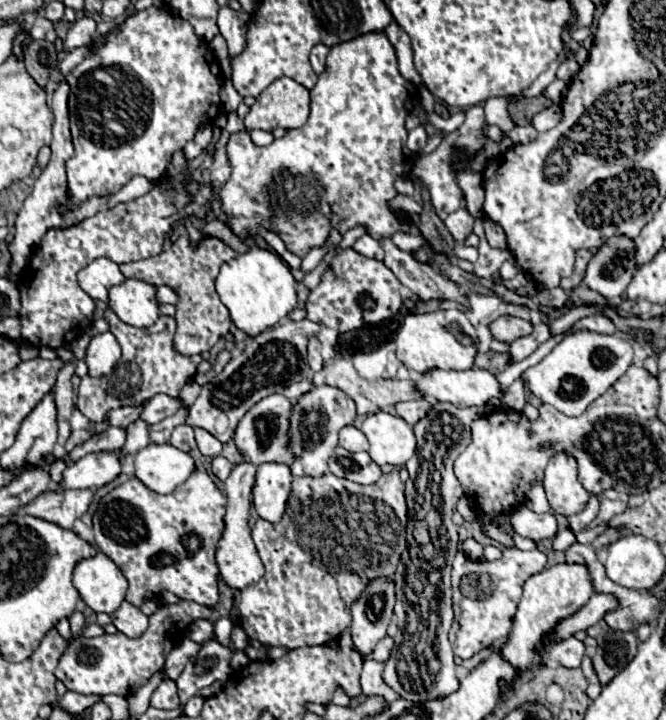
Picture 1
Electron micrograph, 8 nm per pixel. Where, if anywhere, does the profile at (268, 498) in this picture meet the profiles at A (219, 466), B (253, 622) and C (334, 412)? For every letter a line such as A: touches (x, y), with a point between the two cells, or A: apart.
A: apart
B: touches (286, 502)
C: touches (291, 471)

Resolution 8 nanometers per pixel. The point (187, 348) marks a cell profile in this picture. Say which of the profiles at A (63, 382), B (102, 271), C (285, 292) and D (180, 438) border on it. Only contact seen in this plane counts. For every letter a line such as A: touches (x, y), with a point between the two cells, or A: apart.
A: apart
B: touches (122, 272)
C: touches (218, 294)
D: apart

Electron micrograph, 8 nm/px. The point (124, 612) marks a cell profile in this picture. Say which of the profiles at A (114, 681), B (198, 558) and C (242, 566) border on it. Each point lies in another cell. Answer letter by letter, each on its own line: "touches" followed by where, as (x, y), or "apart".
A: touches (135, 637)
B: touches (132, 604)
C: apart

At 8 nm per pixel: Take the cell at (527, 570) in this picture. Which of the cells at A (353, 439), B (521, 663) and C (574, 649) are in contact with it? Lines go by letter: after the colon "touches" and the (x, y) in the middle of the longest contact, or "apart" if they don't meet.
A: apart
B: touches (520, 600)
C: apart

